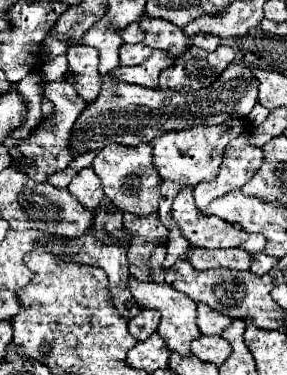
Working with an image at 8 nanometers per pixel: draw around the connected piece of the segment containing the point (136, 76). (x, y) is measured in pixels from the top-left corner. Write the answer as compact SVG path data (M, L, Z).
M156 49L142 65L116 67L108 75L116 81L122 81L122 83L134 83L134 85L142 85L142 87L158 87L160 71L170 65L172 63L168 63L168 59L164 59L164 53Z

